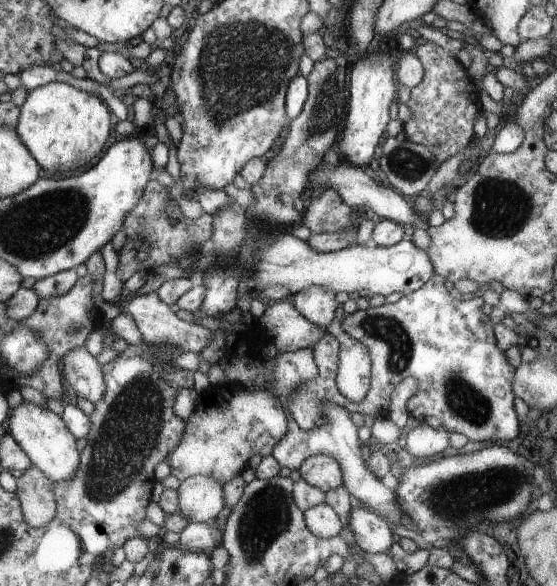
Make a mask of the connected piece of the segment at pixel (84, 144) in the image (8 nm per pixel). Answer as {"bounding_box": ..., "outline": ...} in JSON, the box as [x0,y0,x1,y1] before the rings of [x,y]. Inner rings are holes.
{"bounding_box":[16,82,111,173],"outline":[[[50,82],[46,85],[38,86],[28,92],[25,103],[20,107],[21,117],[16,125],[19,137],[27,146],[27,151],[34,155],[38,164],[43,167],[45,173],[64,173],[79,169],[79,167],[89,167],[93,159],[101,157],[105,151],[105,143],[111,137],[111,111],[107,105],[91,95],[85,93],[77,87],[62,82]]]}

